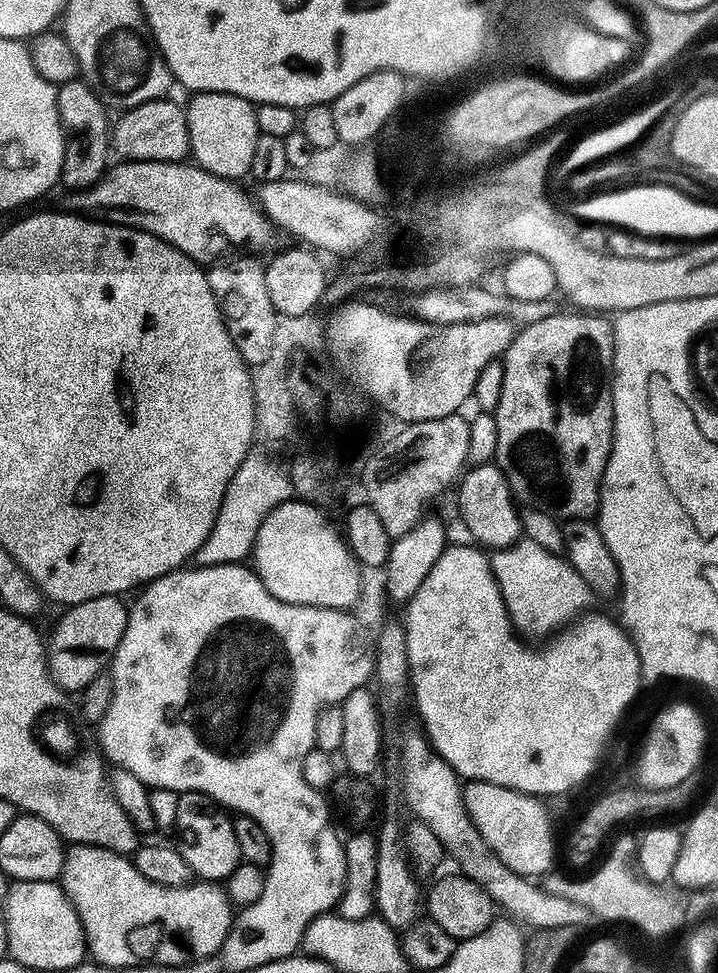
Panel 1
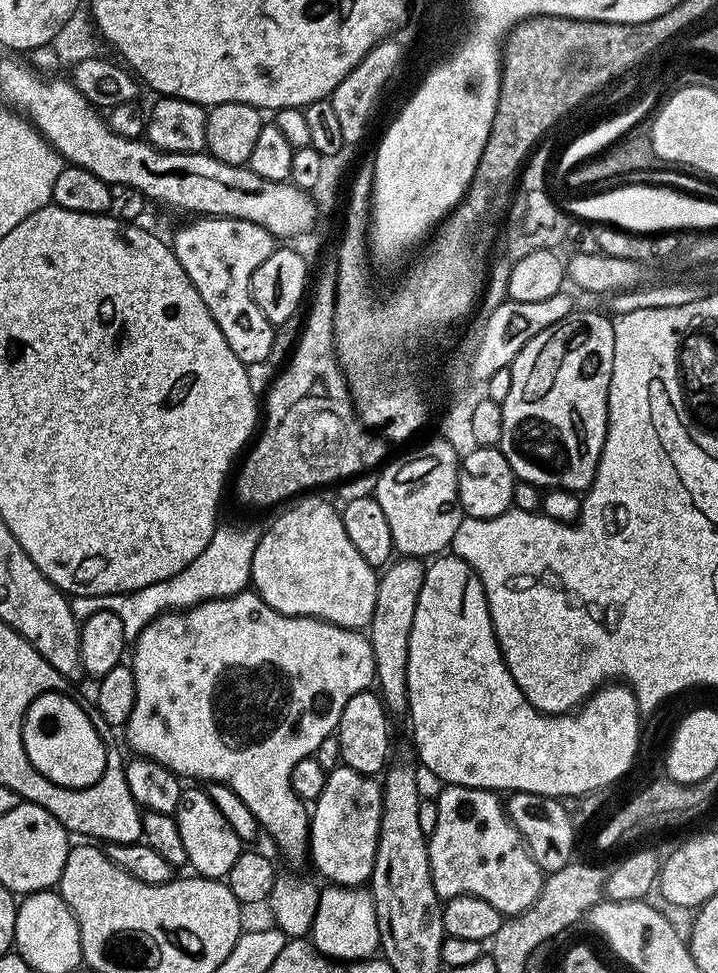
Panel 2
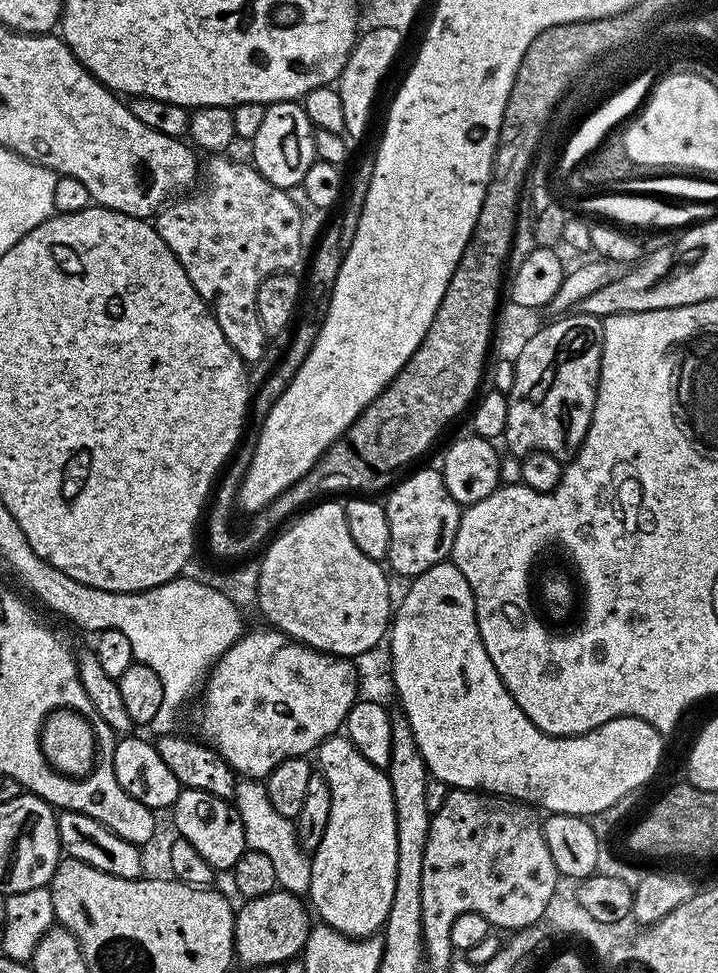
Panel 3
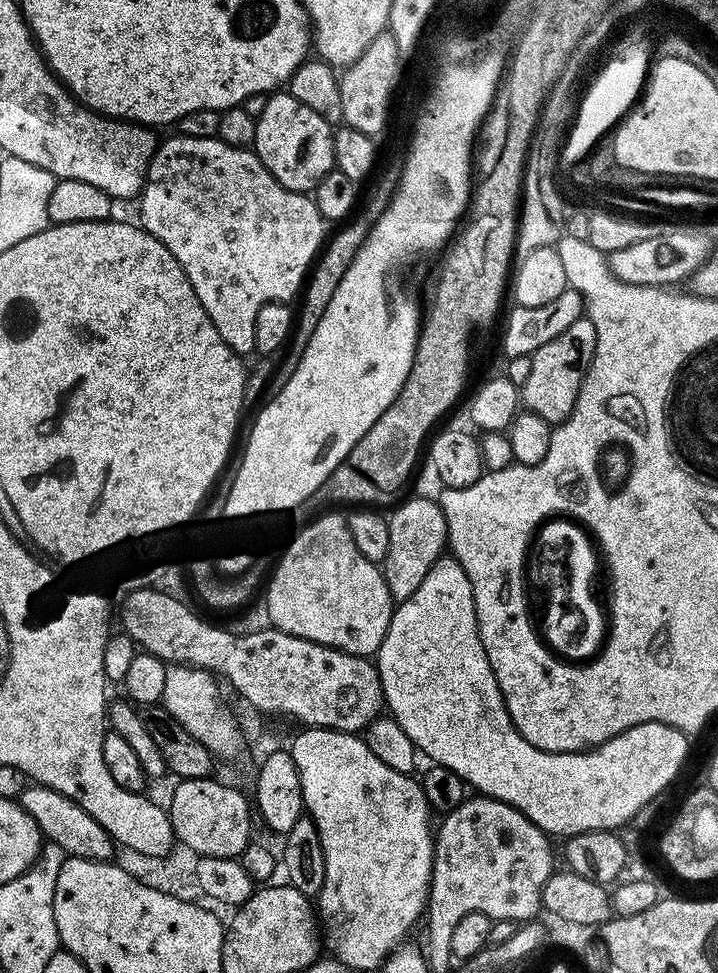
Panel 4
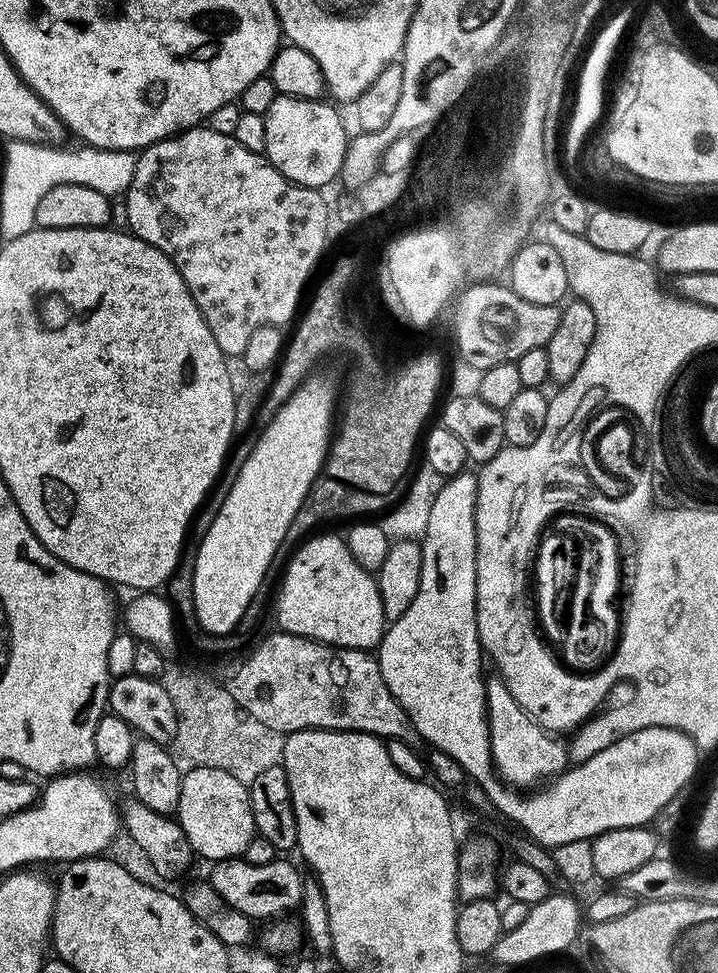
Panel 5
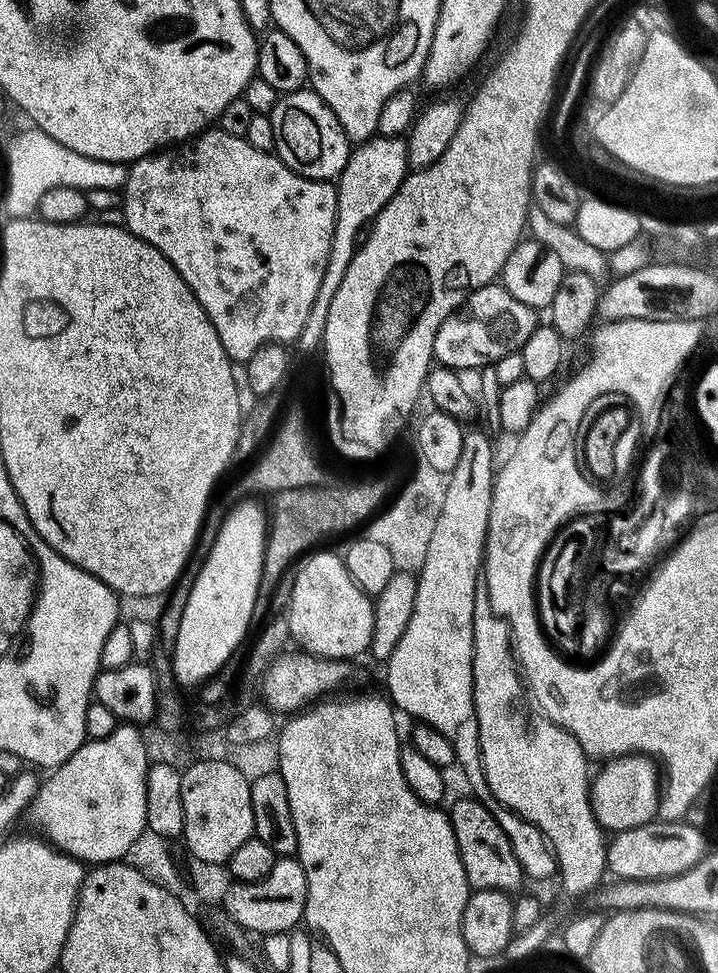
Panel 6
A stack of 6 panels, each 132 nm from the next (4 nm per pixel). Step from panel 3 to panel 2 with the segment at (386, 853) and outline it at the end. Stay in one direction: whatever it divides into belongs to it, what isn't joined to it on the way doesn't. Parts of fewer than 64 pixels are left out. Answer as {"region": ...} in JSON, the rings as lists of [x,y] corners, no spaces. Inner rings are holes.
{"region":[[[341,766],[328,772],[326,786],[310,812],[310,857],[329,885],[355,888],[369,883],[383,816],[381,787],[379,779],[358,774],[358,770]]]}

